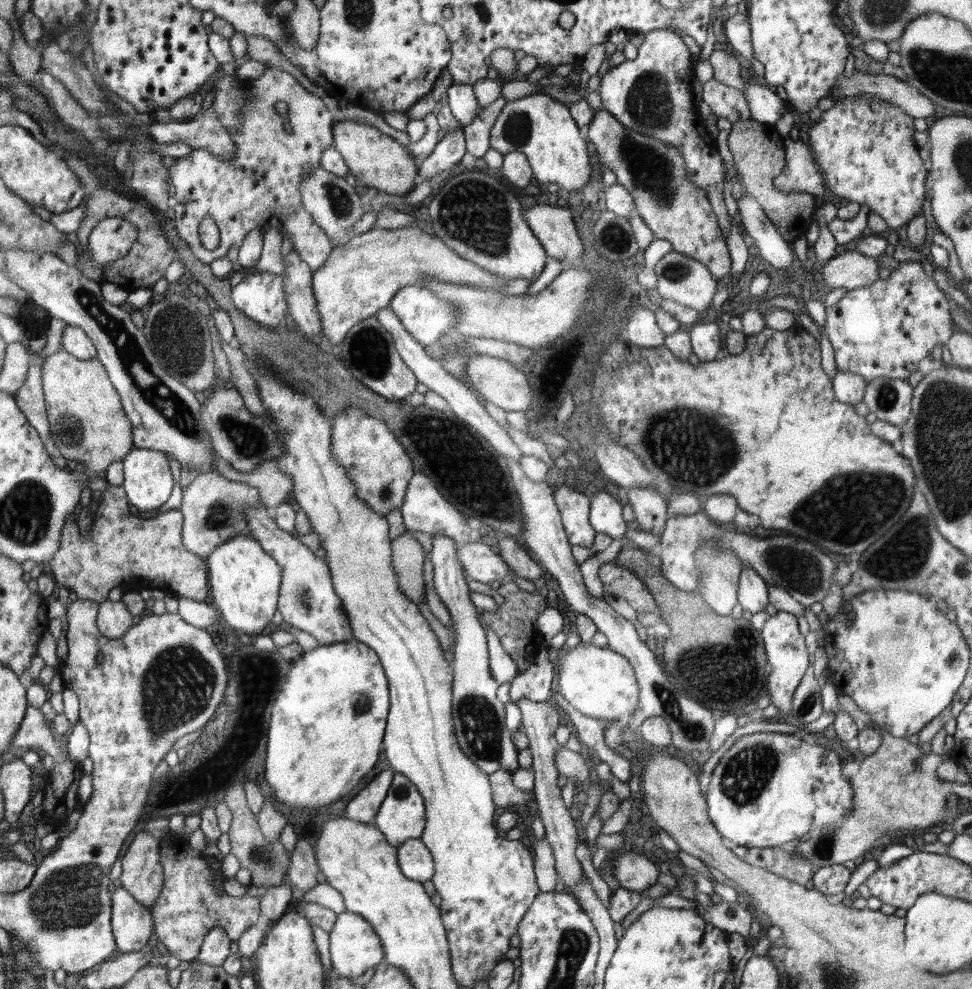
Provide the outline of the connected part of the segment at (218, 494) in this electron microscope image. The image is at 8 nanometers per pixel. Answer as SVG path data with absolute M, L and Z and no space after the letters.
M216 471L198 473L190 485L184 487L180 510L183 514L182 543L186 550L207 558L220 544L230 538L246 536L252 538L252 531L244 520L244 508L264 506L260 491L248 483L234 481Z

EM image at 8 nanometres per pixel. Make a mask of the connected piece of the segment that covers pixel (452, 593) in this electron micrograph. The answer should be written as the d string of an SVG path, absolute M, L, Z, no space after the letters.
M432 534L432 551L429 556L434 568L434 590L450 613L456 629L456 643L452 658L452 720L457 743L462 752L490 775L498 770L514 773L518 768L518 752L512 742L512 734L505 724L504 704L496 697L498 681L492 677L489 665L489 648L478 610L470 599L470 589L458 554L457 544L442 534Z

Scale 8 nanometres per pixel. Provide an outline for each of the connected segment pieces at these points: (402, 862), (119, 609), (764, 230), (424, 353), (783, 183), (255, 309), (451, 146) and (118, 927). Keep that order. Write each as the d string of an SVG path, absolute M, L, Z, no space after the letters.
M416 838L406 840L397 848L398 866L406 878L424 883L432 880L434 860L425 845Z
M106 599L99 602L96 626L104 636L118 639L133 626L133 616L121 600Z
M743 191L737 208L745 234L749 234L758 247L759 260L769 262L778 270L792 268L794 253L778 229L764 214L762 206L748 192Z
M388 307L376 313L375 318L385 327L385 330L390 332L398 355L414 374L417 382L422 382L429 390L442 396L448 404L448 409L458 418L462 419L465 424L474 428L487 442L490 442L490 446L493 446L506 460L512 459L512 461L520 462L520 457L524 455L522 450L511 440L509 434L502 427L498 427L498 422L489 415L488 409L485 408L480 397L467 383L463 383L457 378L454 378L454 376L447 374L446 370L444 370L441 363L431 354L430 350L418 344L414 338L410 337L408 332L405 332L398 318L395 318L395 314Z
M790 137L783 140L786 167L776 176L774 186L786 194L802 192L815 198L824 198L825 183L808 144Z
M255 270L231 287L231 304L261 326L280 330L287 312L283 288L280 275Z
M462 128L452 129L439 139L430 156L418 165L418 180L440 176L444 170L460 162L466 154L465 136Z
M116 887L111 897L111 929L118 953L138 952L152 936L151 911L124 887Z

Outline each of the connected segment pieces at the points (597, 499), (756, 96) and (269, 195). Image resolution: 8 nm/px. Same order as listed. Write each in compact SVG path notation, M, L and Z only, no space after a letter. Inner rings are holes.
M599 490L590 497L589 521L596 532L604 532L612 539L624 537L626 521L622 519L622 504L616 496Z
M744 82L743 96L746 102L748 102L752 120L773 126L785 112L790 112L791 107L789 106L789 103L781 100L773 91L774 90L769 90L769 88L764 85Z
M268 67L264 70L264 74L262 76L258 76L256 80L250 80L243 78L242 83L244 83L244 101L246 101L243 110L241 111L242 122L238 124L238 128L234 128L232 130L232 141L236 143L236 154L234 154L234 160L230 160L230 162L222 162L222 160L218 160L212 152L208 152L208 150L202 148L202 150L192 150L190 154L186 157L178 158L176 164L170 166L170 183L174 186L174 200L176 200L176 205L174 206L174 222L176 222L176 230L179 234L180 238L188 245L188 248L194 253L194 256L198 258L198 260L204 264L209 265L214 262L214 260L218 258L222 258L222 256L226 255L230 246L239 246L242 245L242 240L244 240L244 236L248 234L248 232L254 229L262 230L262 234L264 231L274 228L276 230L280 230L284 236L288 237L294 246L295 251L300 255L300 258L306 262L306 264L310 267L310 270L316 271L318 267L322 266L322 263L326 261L330 252L332 252L333 246L328 238L328 235L322 230L314 219L306 212L303 208L302 204L302 194L300 194L300 181L302 181L302 177L304 177L304 173L306 171L310 171L310 165L312 167L316 167L316 165L320 165L320 157L322 157L322 149L326 149L326 147L333 146L333 124L334 119L333 114L328 111L324 102L316 93L308 91L292 74L280 70L279 68ZM210 215L214 222L216 222L218 226L218 230L220 235L220 244L214 250L207 250L202 246L200 242L200 236L198 235L198 226L202 219L206 216Z

